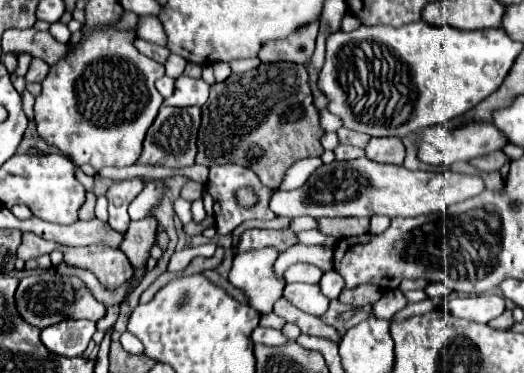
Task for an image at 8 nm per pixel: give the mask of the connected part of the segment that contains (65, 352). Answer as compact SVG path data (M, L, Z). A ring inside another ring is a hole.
M64 320L54 326L48 326L42 330L42 342L44 346L60 356L80 356L92 334L96 332L96 324L88 320Z

